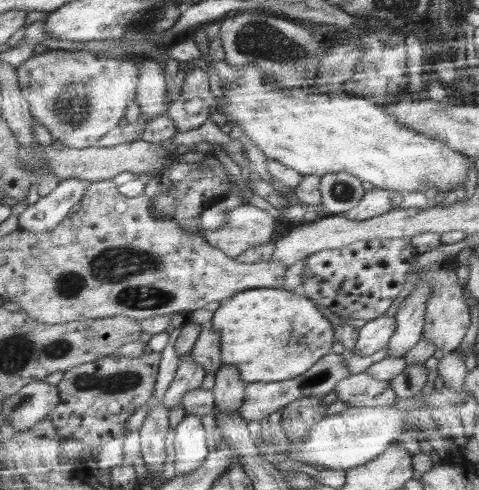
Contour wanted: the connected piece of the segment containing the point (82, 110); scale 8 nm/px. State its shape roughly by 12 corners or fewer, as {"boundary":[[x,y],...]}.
{"boundary":[[51,50],[18,67],[37,121],[97,146],[136,97],[139,63]]}

